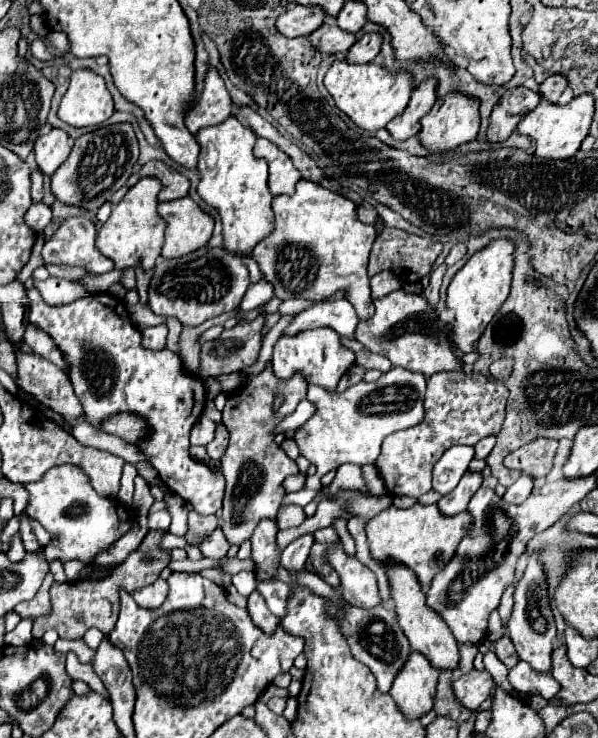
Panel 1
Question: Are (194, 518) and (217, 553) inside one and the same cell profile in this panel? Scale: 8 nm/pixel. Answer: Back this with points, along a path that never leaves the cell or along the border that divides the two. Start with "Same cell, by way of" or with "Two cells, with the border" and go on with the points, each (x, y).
Two cells, with the border (199, 546), (205, 539), (207, 539), (207, 537), (209, 537), (209, 535), (211, 535), (211, 533), (213, 533), (213, 531), (219, 525)

